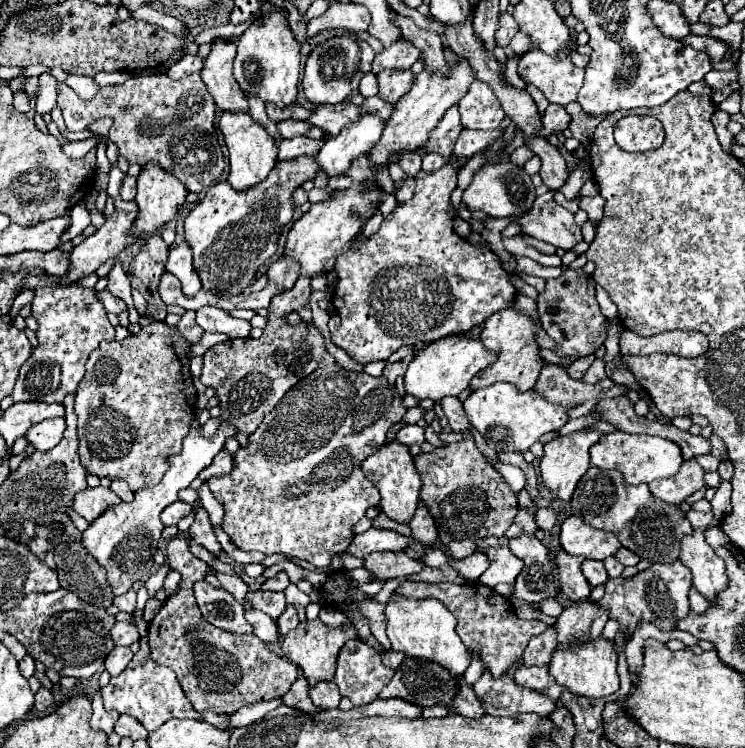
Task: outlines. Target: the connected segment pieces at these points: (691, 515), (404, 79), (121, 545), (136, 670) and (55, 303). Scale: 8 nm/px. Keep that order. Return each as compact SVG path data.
M696 510L686 512L686 516L688 516L692 528L706 528L712 522L712 518L714 518L712 512L696 512Z
M382 70L378 74L378 84L380 84L380 98L388 98L388 102L398 102L412 86L412 72L410 70Z
M222 422L214 436L206 438L202 436L200 428L194 428L186 434L182 454L168 458L168 470L164 472L162 480L156 486L146 486L134 492L134 500L130 504L120 502L116 506L106 508L84 532L82 540L88 552L106 568L108 582L116 596L128 592L136 582L144 580L152 568L154 568L154 554L158 550L158 542L164 530L164 524L160 522L160 512L170 504L176 502L178 492L182 488L188 488L190 482L212 464L214 456L224 448L224 442L236 436L236 428L230 422Z
M136 604L136 628L140 632L140 650L134 654L132 662L128 664L128 670L124 670L124 674L112 678L108 682L108 686L102 688L102 698L104 698L104 708L106 710L118 710L120 714L130 714L134 716L136 720L140 720L140 724L146 728L146 730L156 730L160 728L166 720L170 718L192 718L192 720L204 720L200 712L196 712L190 704L190 700L186 698L186 694L182 692L178 680L176 680L176 674L166 668L166 666L160 666L156 664L152 658L150 658L150 646L148 646L148 624L144 622L142 618L142 610L144 610L144 604Z
M78 282L72 284L48 284L42 288L34 290L34 300L32 300L32 316L38 322L38 348L32 352L32 356L24 362L20 368L12 398L14 402L60 402L64 400L66 394L74 392L84 376L84 366L90 356L98 348L102 340L114 340L114 326L110 324L104 306L96 298L94 290L82 288Z

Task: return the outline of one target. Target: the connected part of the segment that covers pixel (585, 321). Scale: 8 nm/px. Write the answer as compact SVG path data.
M566 268L560 278L546 280L546 290L538 296L538 314L542 328L558 344L558 356L588 356L606 342L606 318L596 302L596 282L584 270Z

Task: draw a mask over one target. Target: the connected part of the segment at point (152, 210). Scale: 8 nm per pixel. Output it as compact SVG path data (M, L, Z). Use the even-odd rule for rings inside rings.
M150 162L150 164L144 164L142 166L142 172L138 176L138 192L136 192L136 204L140 208L140 214L136 218L136 224L134 224L134 232L138 236L146 236L146 234L156 234L168 220L172 220L178 210L182 208L182 204L186 202L186 196L188 196L188 190L184 188L184 184L168 174L166 170L162 170L156 162Z

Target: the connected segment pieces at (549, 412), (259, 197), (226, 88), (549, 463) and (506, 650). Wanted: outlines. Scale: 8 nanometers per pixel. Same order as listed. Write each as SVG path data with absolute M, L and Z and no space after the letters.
M496 382L486 388L474 390L464 402L470 424L486 438L496 452L526 452L546 432L558 432L568 422L570 406L550 404L536 390L520 392L510 382Z
M300 156L278 162L258 186L234 190L228 180L210 186L186 218L186 242L194 252L194 268L202 286L216 296L242 294L254 280L258 268L278 250L282 228L294 214L294 190L306 180L314 180L320 166L316 158Z
M214 38L212 52L204 60L202 80L212 94L216 106L224 112L248 112L246 94L240 90L232 74L232 64L236 56L236 44L230 40Z
M580 430L580 432L572 432L568 436L558 436L554 440L550 440L548 444L544 444L544 456L540 462L540 472L542 472L542 480L548 486L548 490L568 502L576 484L580 482L580 478L584 476L584 472L590 468L590 446L596 444L604 434L598 430Z
M404 582L398 590L398 594L402 596L412 596L412 598L438 598L440 602L444 602L444 606L448 610L452 610L452 614L458 620L458 634L462 638L462 642L466 644L466 648L470 652L478 652L482 656L482 662L488 670L492 670L492 674L504 674L508 672L520 658L524 648L528 646L528 642L544 632L544 622L538 620L520 620L514 614L512 604L500 596L496 590L482 586L482 584L450 584L450 582L440 582L440 584L424 584L424 582Z

